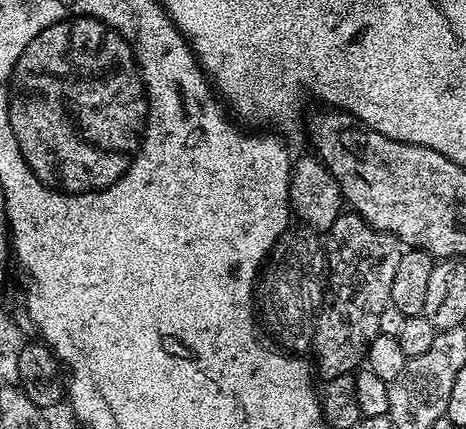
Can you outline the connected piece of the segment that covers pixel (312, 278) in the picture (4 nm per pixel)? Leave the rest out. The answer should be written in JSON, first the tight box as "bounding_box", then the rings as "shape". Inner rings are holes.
{"bounding_box":[258,226,326,354],"shape":[[[300,226],[300,229],[289,230],[280,235],[276,245],[263,265],[263,275],[258,280],[258,312],[262,317],[262,324],[276,335],[275,343],[281,349],[292,354],[304,354],[312,348],[312,338],[316,335],[316,317],[322,311],[326,300],[326,288],[323,283],[316,281],[316,276],[323,277],[326,272],[326,248],[320,245],[320,240],[315,231]]]}

